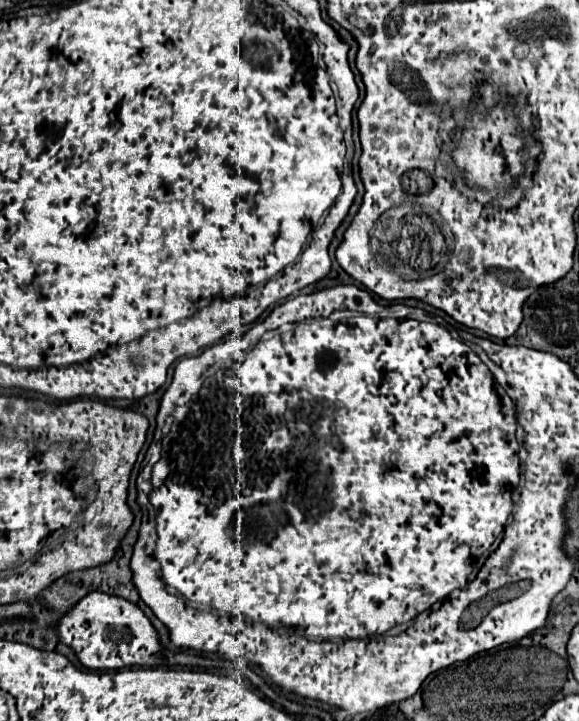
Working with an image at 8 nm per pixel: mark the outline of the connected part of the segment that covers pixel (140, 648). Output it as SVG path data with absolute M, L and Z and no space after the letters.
M99 590L89 592L73 604L53 626L59 644L69 646L79 662L91 670L119 670L123 666L157 666L155 652L161 652L157 632L137 604Z

